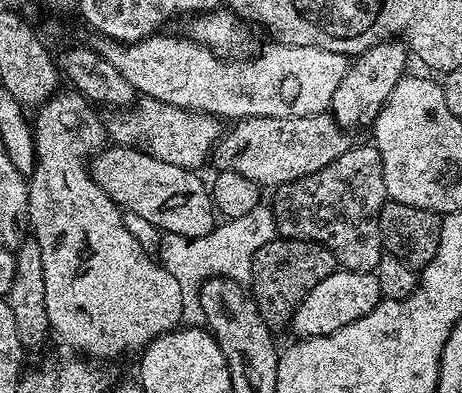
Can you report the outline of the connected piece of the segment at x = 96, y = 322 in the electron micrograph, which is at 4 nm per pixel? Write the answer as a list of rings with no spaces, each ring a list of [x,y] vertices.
[[[73,89],[66,95],[51,96],[36,108],[37,116],[32,116],[31,126],[37,163],[28,180],[27,223],[33,226],[32,238],[37,240],[39,253],[43,253],[43,286],[47,288],[50,328],[67,346],[77,350],[74,352],[105,361],[101,359],[117,359],[128,351],[140,353],[152,339],[174,330],[185,313],[185,294],[179,281],[175,281],[152,254],[149,256],[141,248],[140,241],[129,232],[121,208],[99,189],[90,175],[86,160],[107,143],[102,116],[92,110],[96,111],[89,100]]]

